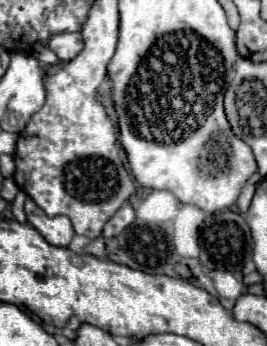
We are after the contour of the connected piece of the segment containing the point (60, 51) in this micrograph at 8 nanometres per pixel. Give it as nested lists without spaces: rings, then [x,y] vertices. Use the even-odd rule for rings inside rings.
[[[60,33],[60,35],[54,35],[48,43],[48,47],[62,59],[62,61],[70,61],[74,59],[82,47],[84,47],[84,41],[82,41],[82,35],[80,33]]]

